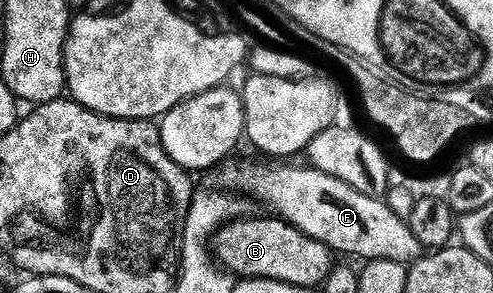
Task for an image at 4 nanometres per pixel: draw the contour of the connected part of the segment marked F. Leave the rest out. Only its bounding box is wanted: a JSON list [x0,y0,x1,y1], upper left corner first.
[223,164,423,266]

